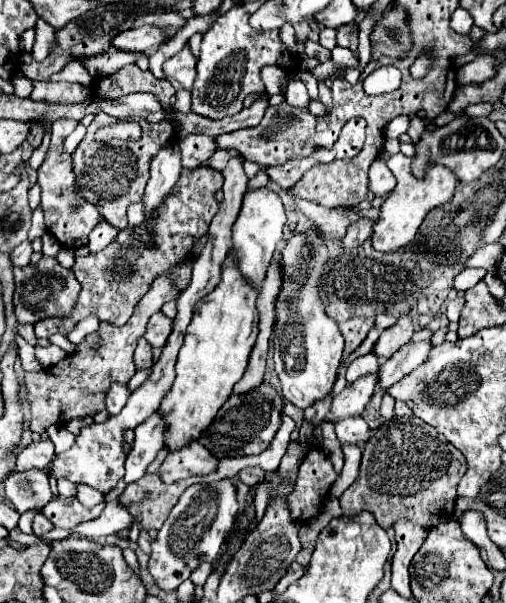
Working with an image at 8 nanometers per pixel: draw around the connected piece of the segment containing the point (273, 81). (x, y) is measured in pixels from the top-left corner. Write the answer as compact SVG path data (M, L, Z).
M264 67L262 71L262 81L266 83L266 91L270 95L276 95L282 91L282 83L284 83L284 73L278 67Z

